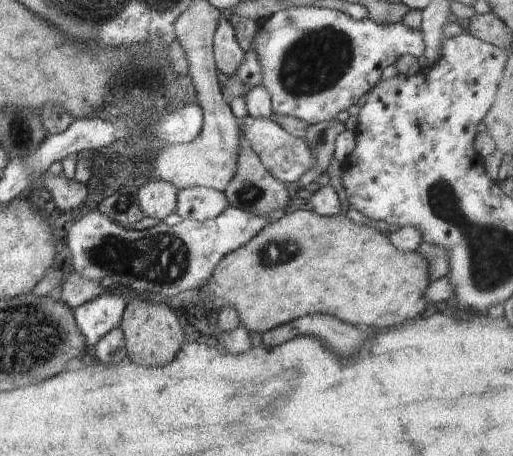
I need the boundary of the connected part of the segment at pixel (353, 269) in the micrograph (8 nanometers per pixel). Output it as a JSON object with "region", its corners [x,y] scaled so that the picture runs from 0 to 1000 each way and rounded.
{"region":[[[577,461],[567,467],[558,467],[556,474],[538,485],[528,485],[520,491],[517,504],[509,504],[497,522],[489,522],[481,535],[468,539],[462,548],[448,553],[439,561],[439,566],[427,572],[419,596],[411,601],[411,614],[396,627],[396,636],[380,658],[380,667],[368,667],[368,680],[376,689],[376,697],[402,689],[404,678],[411,678],[413,684],[421,686],[429,675],[439,675],[439,671],[458,671],[462,684],[466,684],[466,697],[470,697],[470,711],[481,719],[483,728],[520,728],[538,715],[548,715],[563,702],[575,702],[595,689],[641,689],[641,693],[657,693],[661,702],[676,706],[686,713],[715,713],[723,719],[735,719],[735,724],[750,719],[766,719],[766,715],[778,715],[778,711],[789,708],[801,697],[821,695],[825,684],[832,673],[832,654],[828,654],[828,636],[836,627],[836,575],[828,561],[821,561],[817,553],[789,553],[789,548],[774,546],[774,539],[762,535],[758,526],[758,507],[745,509],[719,498],[715,491],[712,496],[700,496],[692,491],[686,482],[669,469],[657,469],[655,474],[626,474],[616,465],[602,461]]]}

